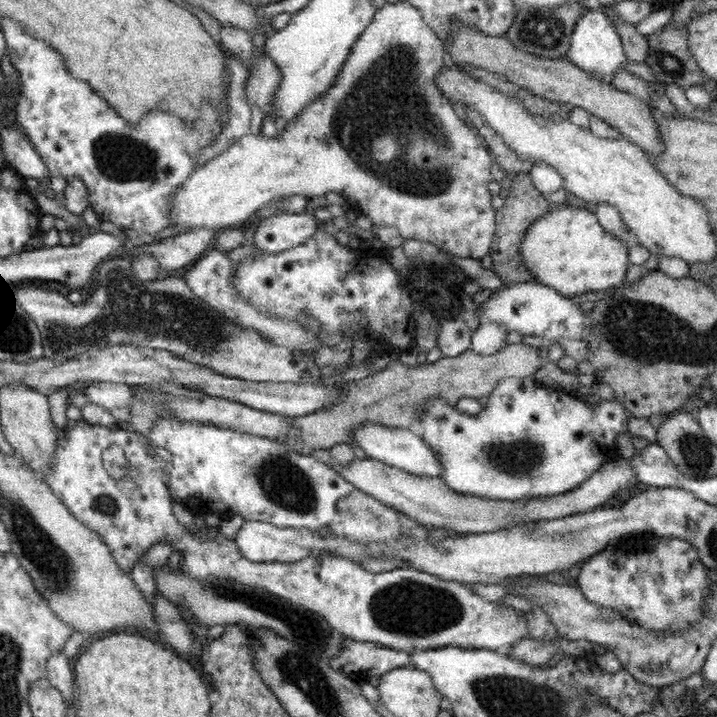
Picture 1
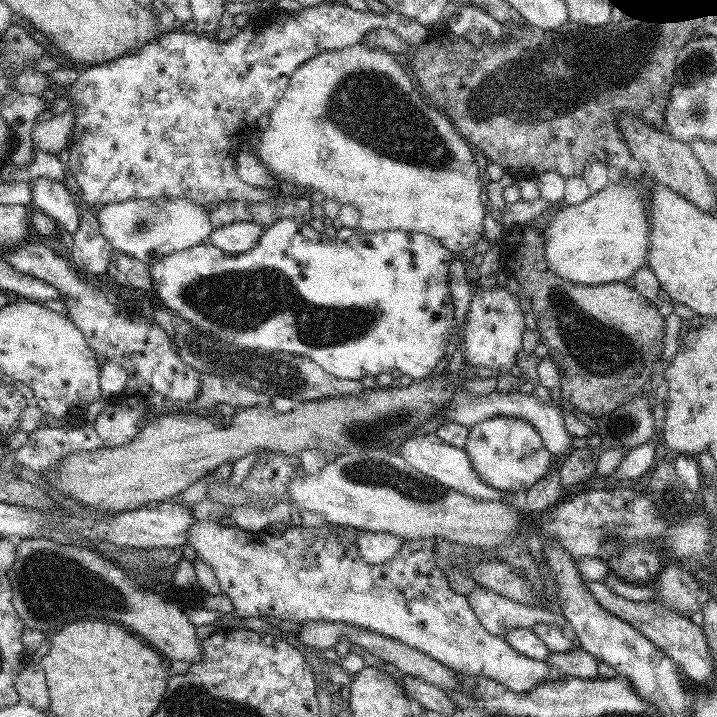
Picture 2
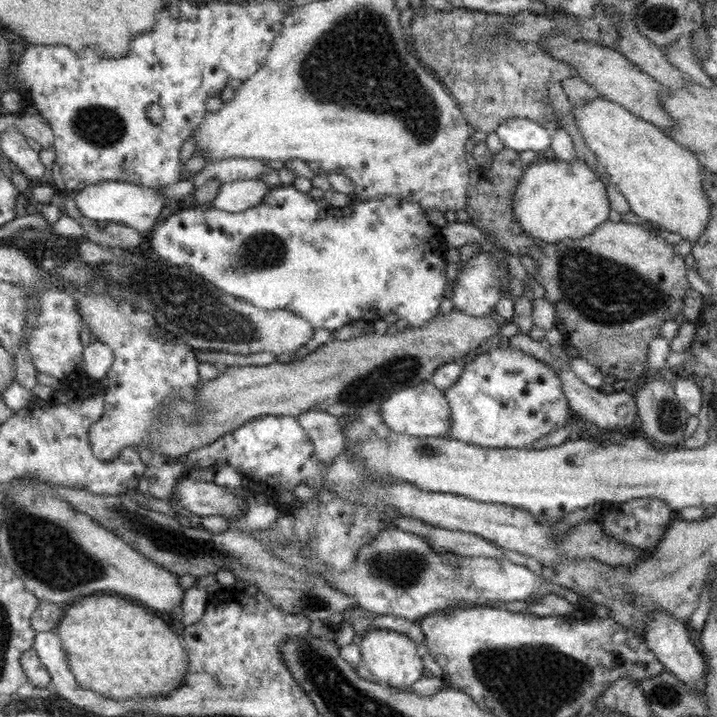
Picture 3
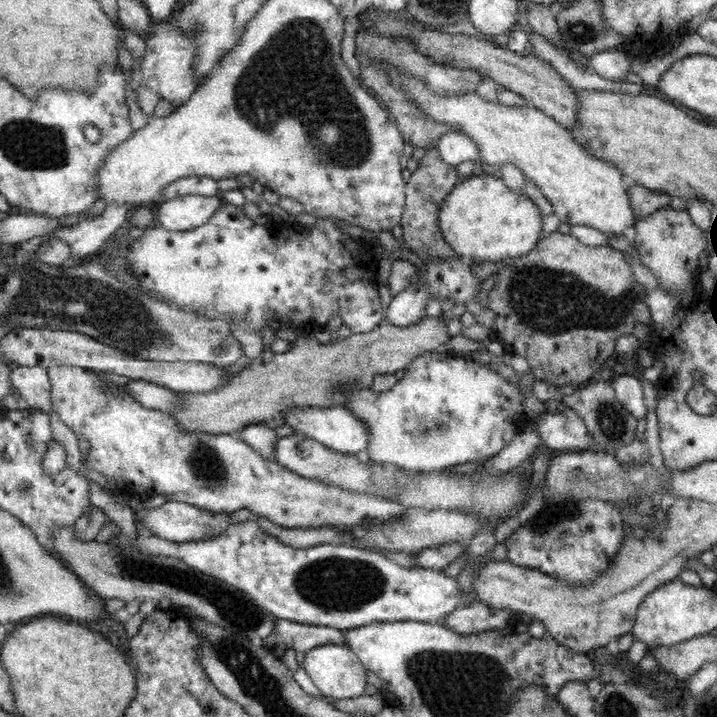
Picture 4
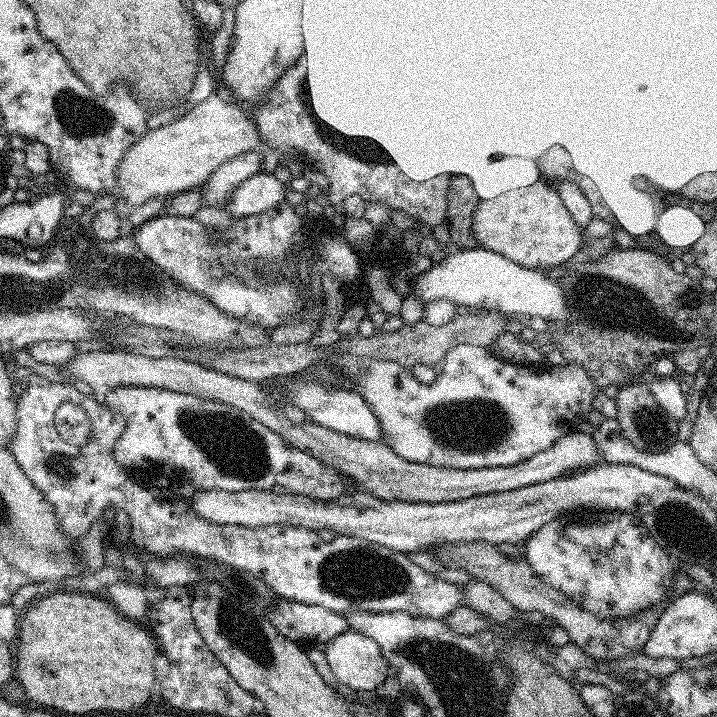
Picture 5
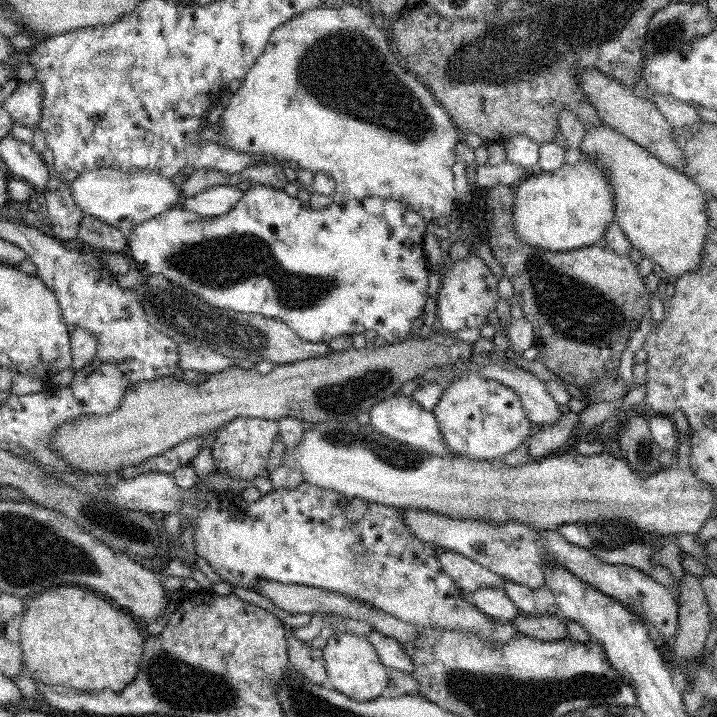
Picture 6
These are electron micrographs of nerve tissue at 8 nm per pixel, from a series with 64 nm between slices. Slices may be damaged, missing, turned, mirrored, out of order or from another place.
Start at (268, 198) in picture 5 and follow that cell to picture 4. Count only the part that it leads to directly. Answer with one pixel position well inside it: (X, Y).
(183, 213)

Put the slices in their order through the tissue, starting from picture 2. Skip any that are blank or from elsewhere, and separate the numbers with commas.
2, 6, 3, 4, 1, 5

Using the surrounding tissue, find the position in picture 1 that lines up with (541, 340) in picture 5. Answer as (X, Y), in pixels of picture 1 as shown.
(586, 368)

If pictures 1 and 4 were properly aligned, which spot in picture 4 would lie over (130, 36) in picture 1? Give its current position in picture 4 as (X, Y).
(33, 21)

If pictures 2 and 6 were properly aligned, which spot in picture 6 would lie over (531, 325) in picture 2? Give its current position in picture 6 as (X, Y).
(505, 290)

